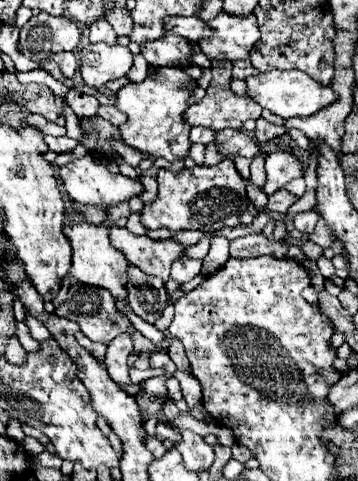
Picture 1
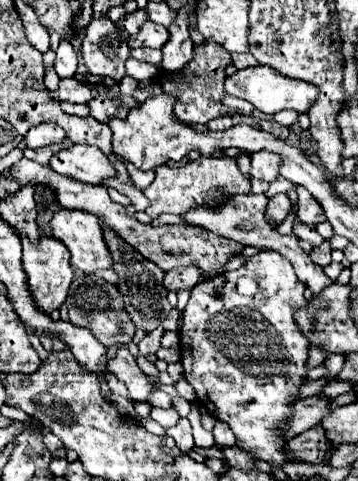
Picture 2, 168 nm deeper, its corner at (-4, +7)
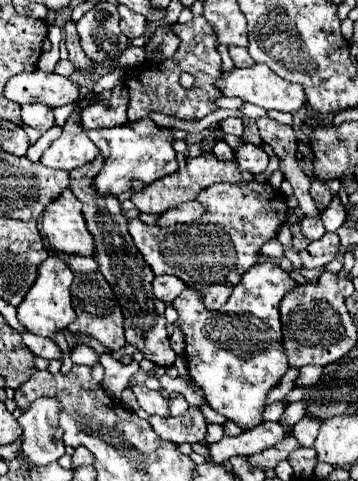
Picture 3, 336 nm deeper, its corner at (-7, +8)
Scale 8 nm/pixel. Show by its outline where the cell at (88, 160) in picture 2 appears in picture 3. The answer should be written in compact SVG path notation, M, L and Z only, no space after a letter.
M61 134L43 152L41 164L47 168L73 170L91 162L99 154L99 148L89 140L87 134Z

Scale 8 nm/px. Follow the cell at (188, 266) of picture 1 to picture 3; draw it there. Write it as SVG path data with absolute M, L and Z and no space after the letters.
M169 274L155 276L155 280L151 284L153 284L153 292L155 292L157 300L163 300L165 304L173 302L175 296L179 296L187 288L183 280L175 278L175 276L169 276Z

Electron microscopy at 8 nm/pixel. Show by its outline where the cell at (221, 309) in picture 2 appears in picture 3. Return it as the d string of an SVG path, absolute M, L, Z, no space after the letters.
M269 262L255 264L233 288L231 298L219 312L205 310L199 294L185 288L171 304L179 314L185 334L185 356L189 376L205 392L209 406L225 418L251 430L261 424L269 390L287 372L287 358L281 346L279 302L297 284L287 272Z

